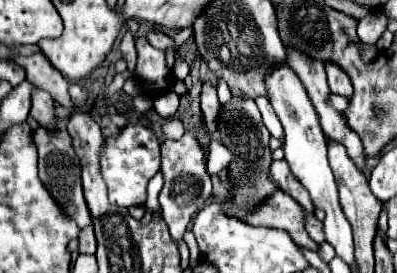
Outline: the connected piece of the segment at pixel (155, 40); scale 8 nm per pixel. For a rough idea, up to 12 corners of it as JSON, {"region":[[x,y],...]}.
{"region":[[165,32],[147,34],[151,46],[159,50],[175,50],[173,38]]}

